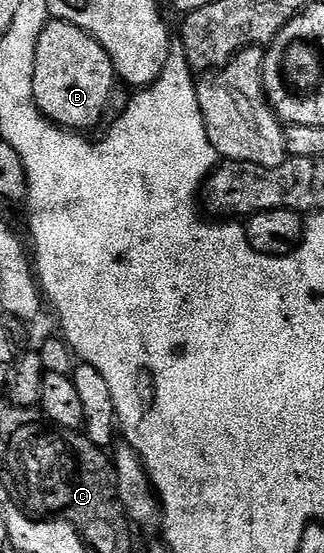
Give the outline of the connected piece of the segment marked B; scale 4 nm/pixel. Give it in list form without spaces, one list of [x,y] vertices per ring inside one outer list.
[[[54,19],[46,24],[34,52],[34,101],[49,121],[71,131],[86,131],[82,129],[101,126],[105,103],[115,86],[114,61],[108,51],[104,51],[104,47],[92,39],[92,35],[67,21]]]

